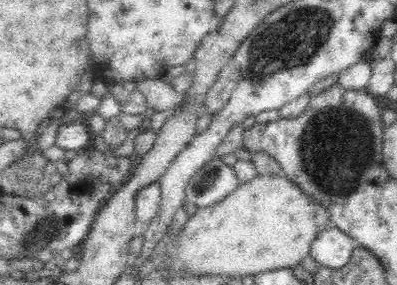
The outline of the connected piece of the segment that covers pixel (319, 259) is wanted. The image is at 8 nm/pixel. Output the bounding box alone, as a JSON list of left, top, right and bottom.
[310,225,353,269]

